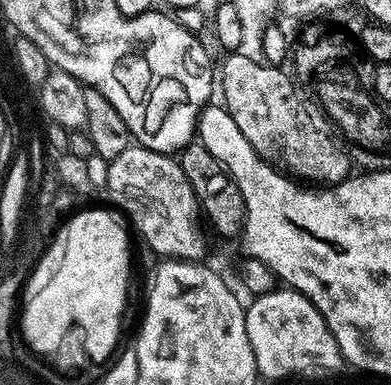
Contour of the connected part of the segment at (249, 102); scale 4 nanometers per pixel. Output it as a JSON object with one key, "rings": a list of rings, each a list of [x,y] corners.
{"rings":[[[231,53],[218,82],[224,92],[224,106],[231,113],[251,148],[274,168],[306,182],[337,184],[351,173],[352,158],[338,144],[331,121],[314,106],[310,110],[297,89],[297,83],[281,67],[257,62],[242,54]]]}

